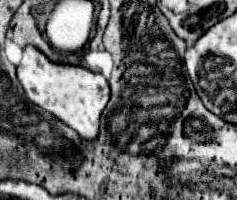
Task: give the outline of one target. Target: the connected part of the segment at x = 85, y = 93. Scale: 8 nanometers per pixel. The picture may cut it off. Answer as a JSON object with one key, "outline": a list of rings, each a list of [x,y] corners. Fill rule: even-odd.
{"outline":[[[24,48],[22,62],[18,66],[18,80],[30,102],[44,108],[66,126],[74,128],[82,138],[94,140],[100,132],[100,116],[110,100],[110,84],[102,74],[94,74],[82,66],[62,66],[50,62],[40,50]]]}

